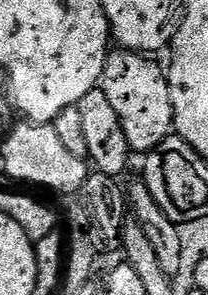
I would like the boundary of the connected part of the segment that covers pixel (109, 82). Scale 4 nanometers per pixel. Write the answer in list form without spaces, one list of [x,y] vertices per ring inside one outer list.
[[[115,49],[108,54],[107,63],[103,66],[101,90],[113,104],[113,109],[117,113],[117,121],[121,121],[121,129],[125,129],[125,141],[129,141],[131,150],[135,153],[139,153],[139,151],[146,153],[152,151],[157,145],[161,145],[161,141],[165,141],[167,136],[172,134],[175,126],[173,97],[171,96],[171,86],[167,83],[167,71],[159,68],[151,59],[154,58],[138,51]]]

